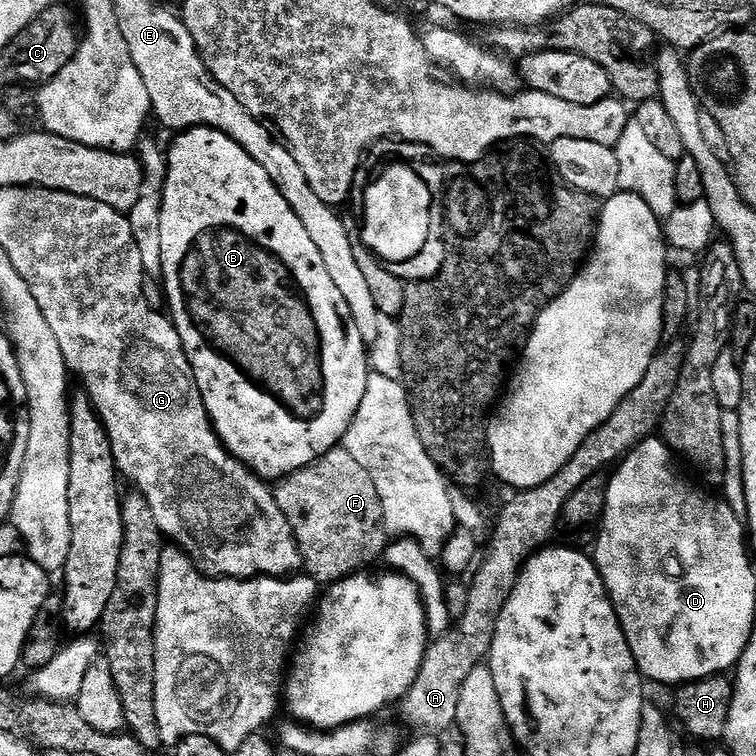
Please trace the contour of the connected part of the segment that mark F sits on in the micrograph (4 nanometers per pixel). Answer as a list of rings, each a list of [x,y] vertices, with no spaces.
[[[342,446],[331,448],[326,455],[318,458],[310,466],[306,466],[302,470],[292,472],[283,480],[279,481],[274,488],[276,501],[278,502],[278,510],[282,510],[282,514],[286,514],[286,522],[290,522],[292,533],[296,539],[296,545],[300,551],[302,568],[307,575],[311,576],[320,586],[331,586],[338,580],[344,580],[347,576],[354,576],[358,572],[365,571],[375,560],[379,561],[383,557],[386,545],[389,543],[390,537],[384,530],[384,507],[378,498],[378,486],[374,486],[374,478],[370,478],[370,474],[366,474],[366,470],[362,470],[362,465],[351,456]]]

